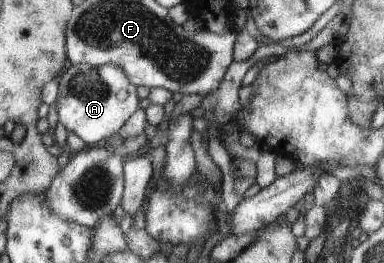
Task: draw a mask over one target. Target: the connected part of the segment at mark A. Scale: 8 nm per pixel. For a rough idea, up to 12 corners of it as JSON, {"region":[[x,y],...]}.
{"region":[[70,64],[58,123],[88,146],[139,110],[117,64]]}

